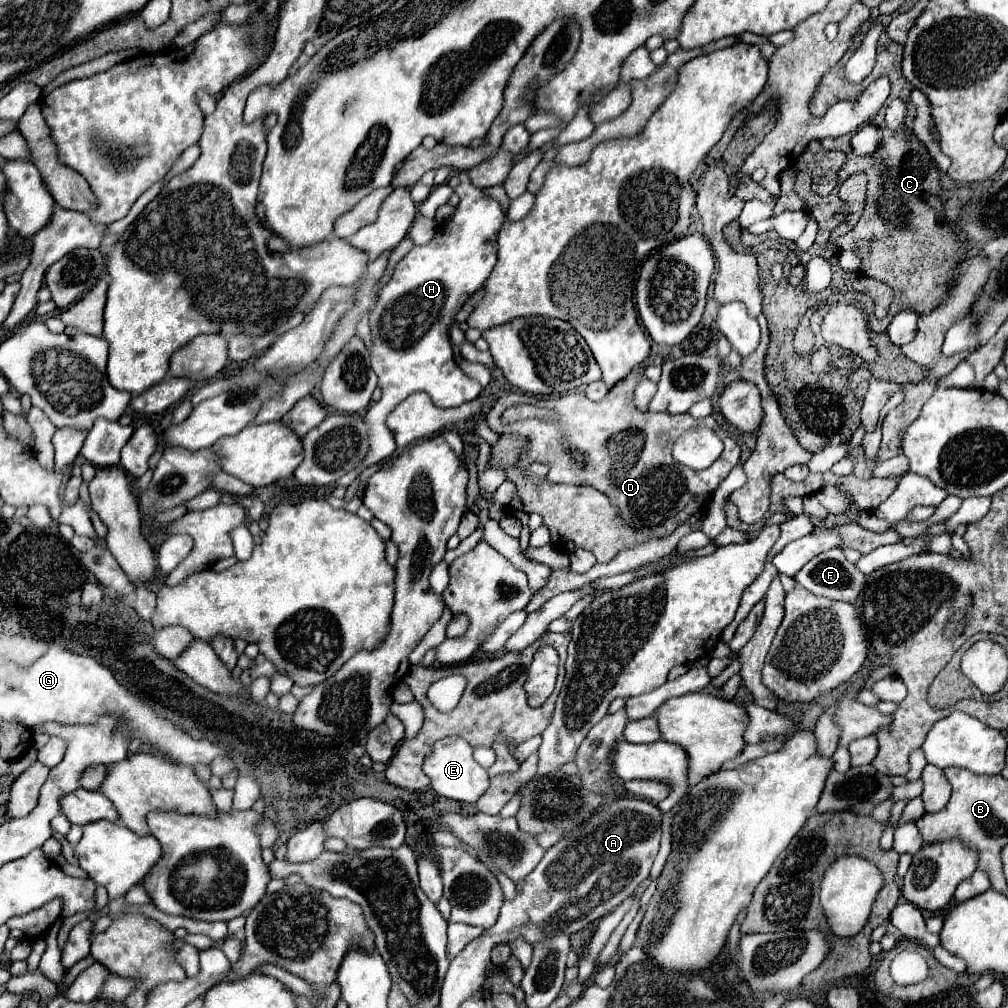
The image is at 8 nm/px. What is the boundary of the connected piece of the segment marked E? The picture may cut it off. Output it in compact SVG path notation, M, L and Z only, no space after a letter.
M461 736L437 740L423 762L423 772L431 780L431 788L445 798L461 802L477 802L489 786L489 774L473 760L473 746Z

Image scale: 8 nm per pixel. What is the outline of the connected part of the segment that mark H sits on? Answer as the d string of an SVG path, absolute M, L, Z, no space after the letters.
M461 172L459 178L461 184L455 192L461 202L457 212L435 232L433 240L425 246L413 246L399 260L371 312L371 368L379 378L383 396L365 412L369 452L355 470L339 480L341 486L348 487L365 468L395 452L397 446L393 442L393 434L389 434L385 418L407 396L425 392L437 408L455 408L475 400L481 392L481 386L465 376L457 366L447 332L467 298L477 292L491 274L497 262L497 234L505 224L507 214L503 206L486 195L483 189L473 188L470 180L465 178L465 172Z

